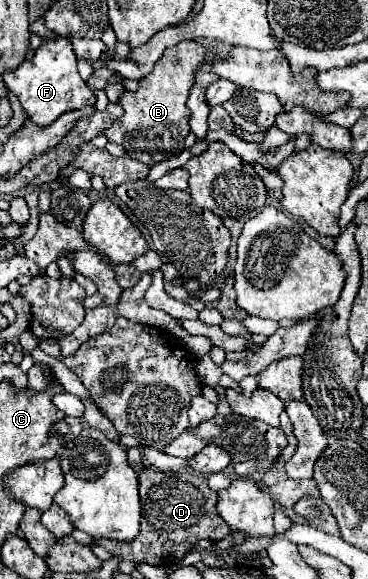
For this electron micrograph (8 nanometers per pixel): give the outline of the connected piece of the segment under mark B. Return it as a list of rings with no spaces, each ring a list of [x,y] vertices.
[[[183,40],[157,60],[153,70],[139,82],[139,88],[125,92],[121,98],[123,116],[113,122],[105,136],[109,142],[125,144],[129,158],[137,158],[145,164],[165,162],[183,150],[183,142],[189,134],[189,90],[195,84],[195,72],[205,62],[207,48],[199,42]]]

